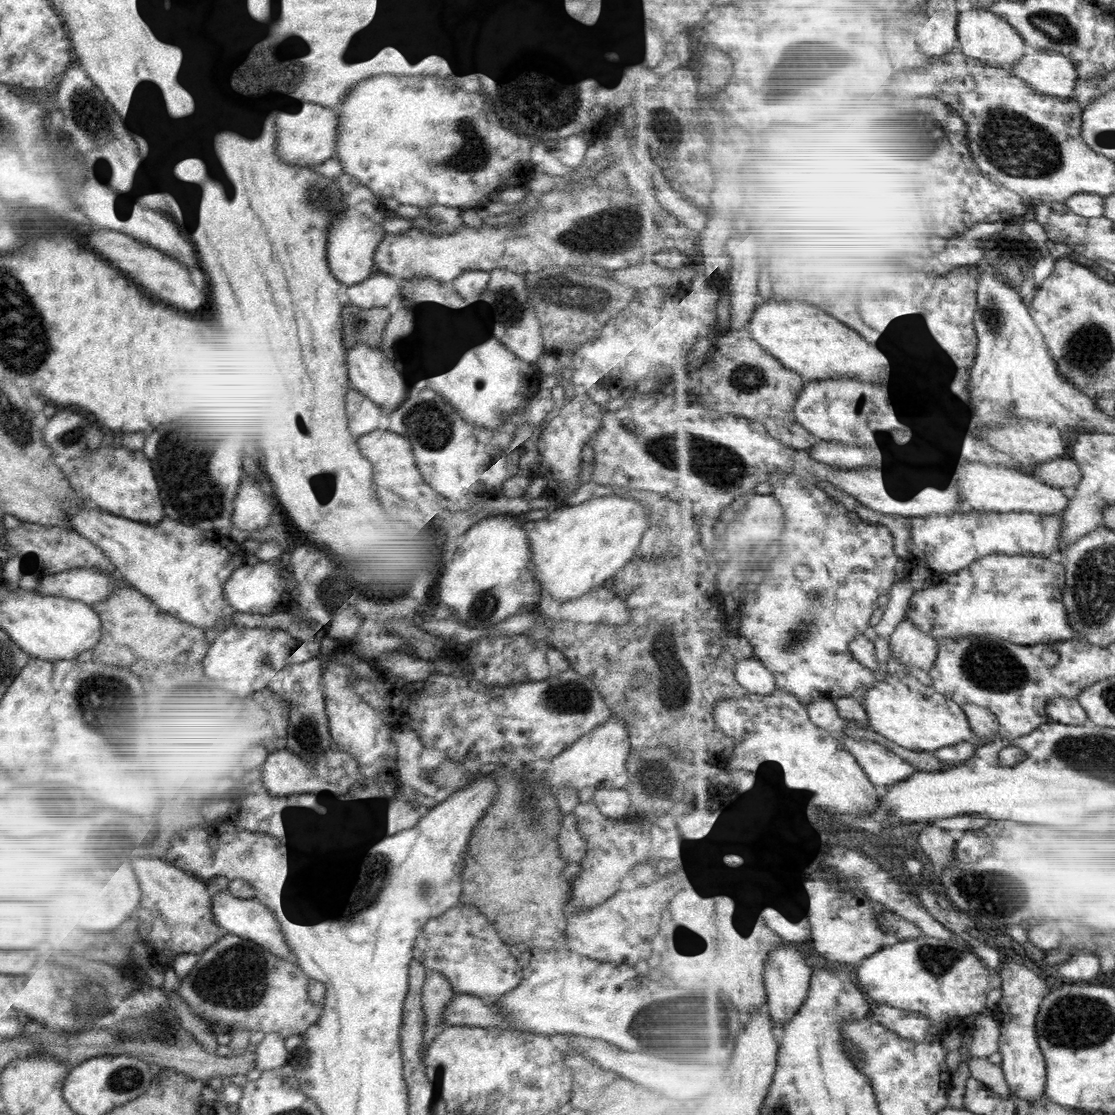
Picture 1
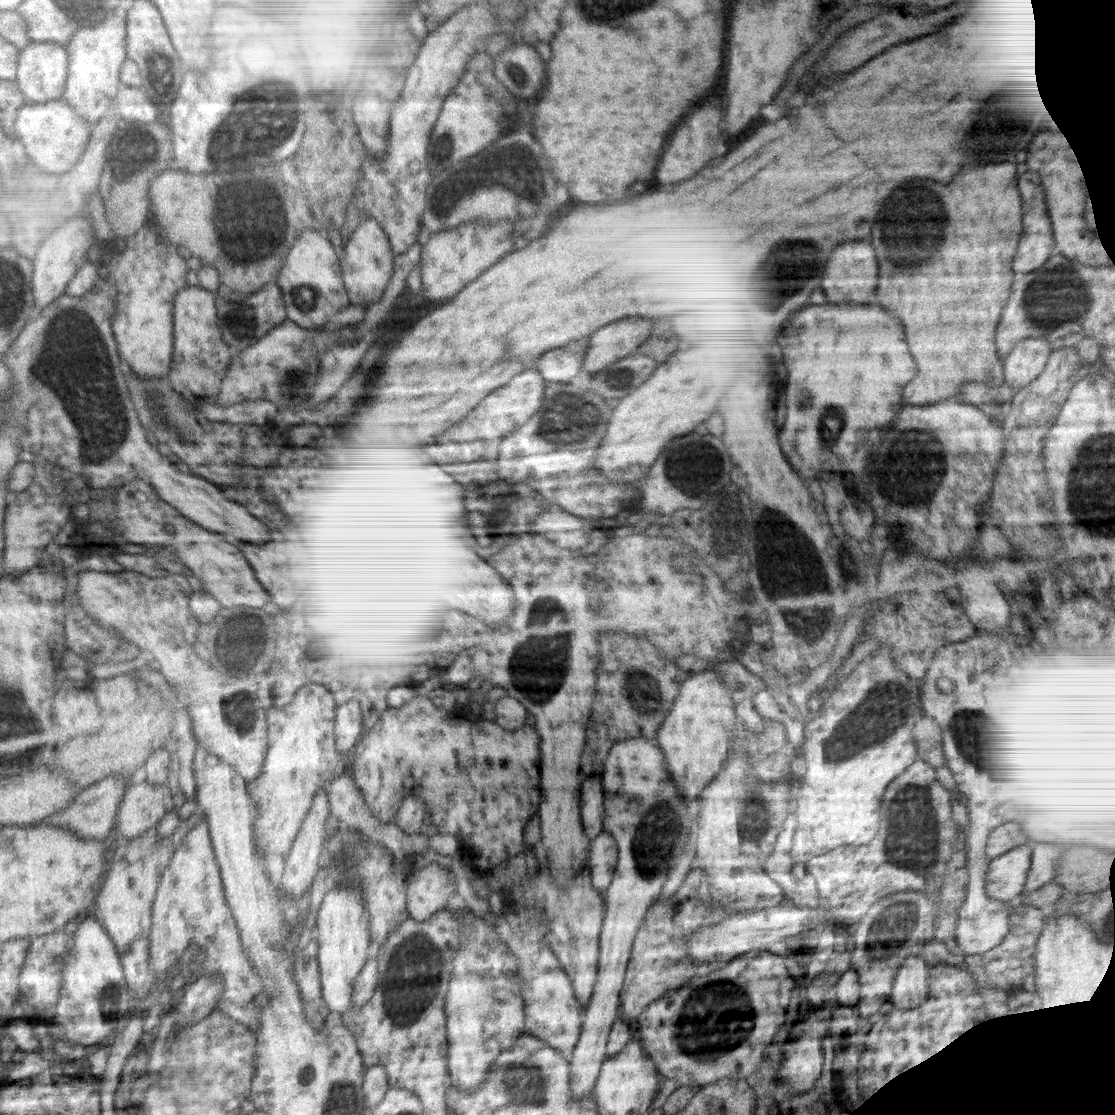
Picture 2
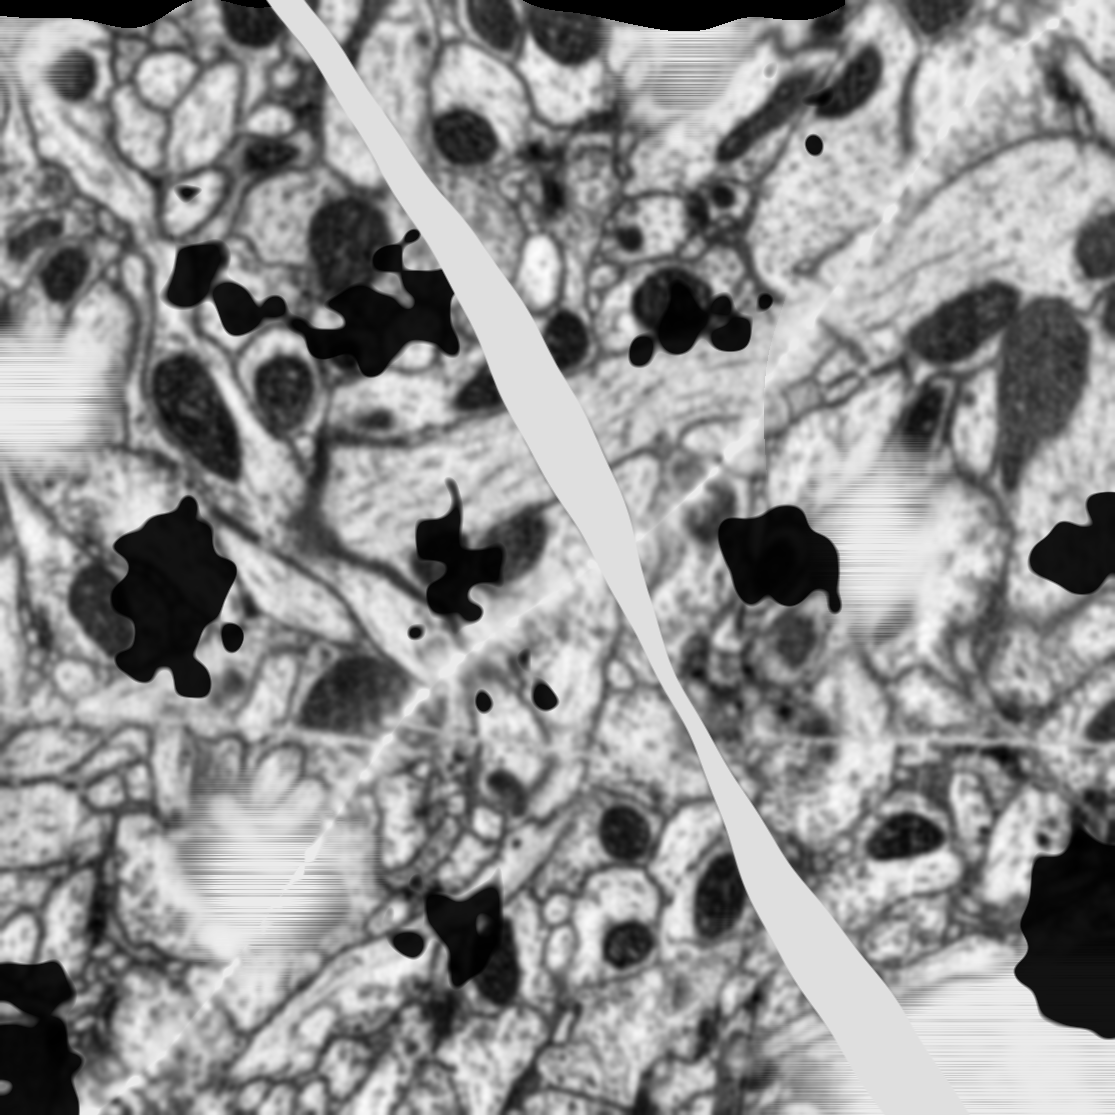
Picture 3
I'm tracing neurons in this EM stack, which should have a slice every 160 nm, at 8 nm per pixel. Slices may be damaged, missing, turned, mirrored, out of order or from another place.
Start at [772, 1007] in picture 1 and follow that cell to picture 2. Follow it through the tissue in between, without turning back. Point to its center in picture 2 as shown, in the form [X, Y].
[93, 814]

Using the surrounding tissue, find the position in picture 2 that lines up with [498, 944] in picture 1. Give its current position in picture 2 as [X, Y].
[54, 529]

